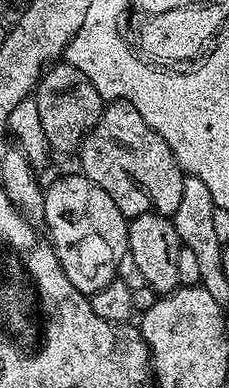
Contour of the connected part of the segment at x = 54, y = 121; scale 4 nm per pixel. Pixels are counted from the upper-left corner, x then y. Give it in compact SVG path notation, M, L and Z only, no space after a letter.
M61 64L53 69L42 77L35 90L35 101L39 108L43 136L54 155L76 155L80 151L81 141L91 133L95 124L99 124L103 99L101 93L91 84L91 80L87 80L87 76L79 72L79 68Z

